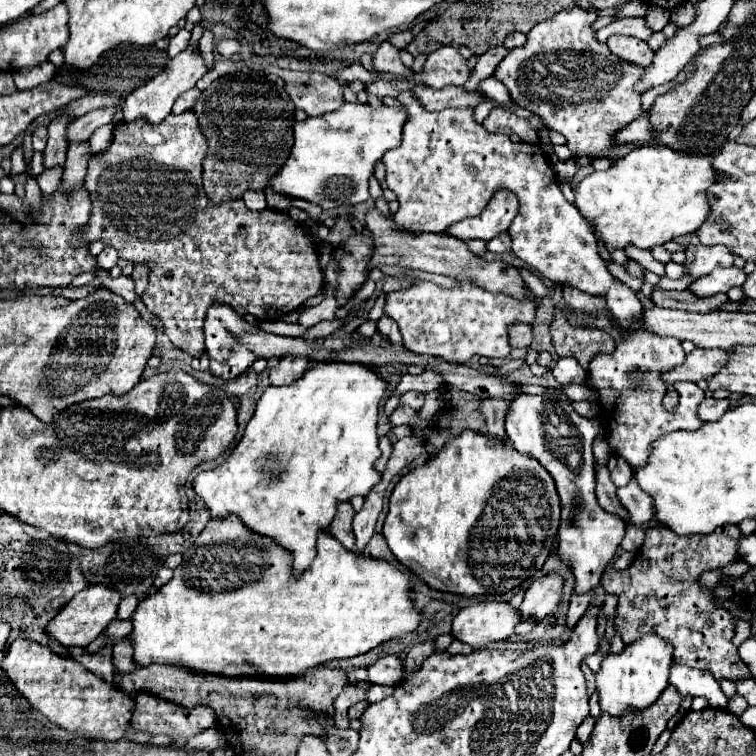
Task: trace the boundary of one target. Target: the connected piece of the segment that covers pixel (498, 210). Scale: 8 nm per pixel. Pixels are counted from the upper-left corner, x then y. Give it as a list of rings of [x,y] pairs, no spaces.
[[[499,191],[481,215],[463,219],[463,221],[447,227],[447,231],[441,231],[441,233],[445,233],[445,235],[451,233],[451,237],[461,239],[461,241],[469,241],[469,239],[489,241],[509,229],[509,223],[517,215],[517,207],[519,205],[517,205],[517,199],[513,193]]]

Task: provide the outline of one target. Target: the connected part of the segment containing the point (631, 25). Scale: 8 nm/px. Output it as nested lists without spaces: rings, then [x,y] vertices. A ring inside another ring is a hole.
[[[629,17],[629,19],[613,21],[613,23],[609,23],[607,27],[599,29],[597,35],[595,35],[595,39],[597,39],[599,43],[605,43],[611,35],[627,35],[627,37],[637,37],[637,39],[647,41],[647,39],[653,35],[653,31],[647,27],[647,23],[645,23],[643,17],[635,17],[635,19]]]

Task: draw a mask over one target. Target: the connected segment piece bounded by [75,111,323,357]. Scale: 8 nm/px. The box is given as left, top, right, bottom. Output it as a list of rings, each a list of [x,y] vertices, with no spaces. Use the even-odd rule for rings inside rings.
[[[185,111],[181,115],[167,115],[167,119],[163,119],[163,123],[159,125],[149,125],[143,119],[139,121],[131,121],[131,123],[119,123],[115,125],[113,131],[113,143],[109,147],[107,153],[91,157],[89,159],[89,167],[87,167],[87,175],[85,175],[85,189],[91,195],[91,221],[87,221],[87,227],[83,227],[83,235],[79,235],[79,239],[75,239],[75,247],[81,247],[83,243],[93,243],[93,241],[103,241],[105,245],[111,245],[117,249],[121,259],[133,261],[133,263],[141,263],[149,267],[149,284],[144,291],[141,299],[145,303],[145,307],[149,309],[149,313],[153,313],[161,325],[165,335],[171,339],[171,343],[179,349],[183,349],[185,353],[189,353],[191,357],[201,357],[205,351],[203,345],[203,321],[207,315],[207,309],[213,303],[223,303],[233,307],[235,313],[239,315],[253,315],[257,319],[277,319],[277,317],[285,317],[291,311],[295,311],[299,305],[303,305],[309,297],[315,297],[321,293],[323,289],[323,279],[321,279],[321,269],[319,269],[319,253],[315,247],[313,237],[309,237],[309,233],[305,233],[303,225],[295,223],[287,213],[283,211],[273,211],[273,209],[263,209],[263,211],[249,211],[245,207],[245,203],[239,201],[229,201],[229,203],[201,203],[201,163],[203,157],[207,153],[207,143],[205,137],[197,125],[197,117],[191,111]]]

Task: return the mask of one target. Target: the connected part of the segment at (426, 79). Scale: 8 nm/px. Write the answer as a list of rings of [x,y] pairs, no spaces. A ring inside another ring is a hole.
[[[439,47],[427,55],[421,73],[411,77],[413,83],[443,89],[447,85],[463,85],[471,77],[471,71],[455,47]]]

